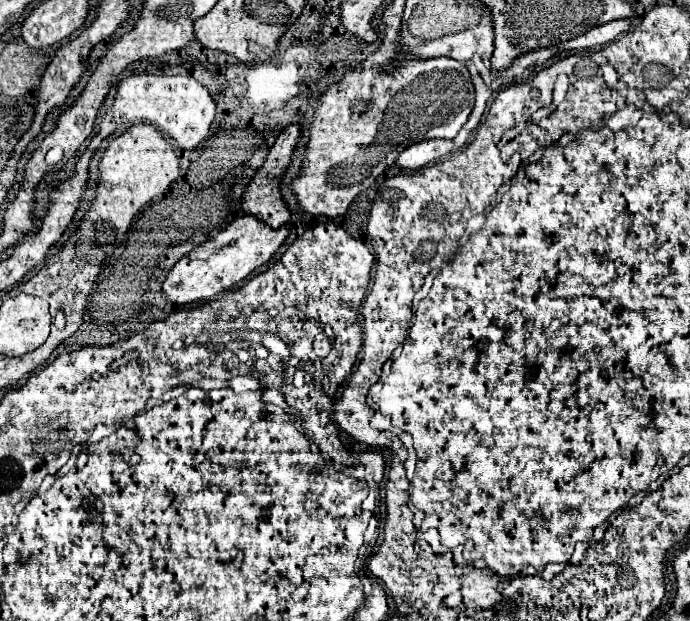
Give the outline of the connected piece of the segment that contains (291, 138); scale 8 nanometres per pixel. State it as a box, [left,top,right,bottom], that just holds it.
[242,124,300,228]

